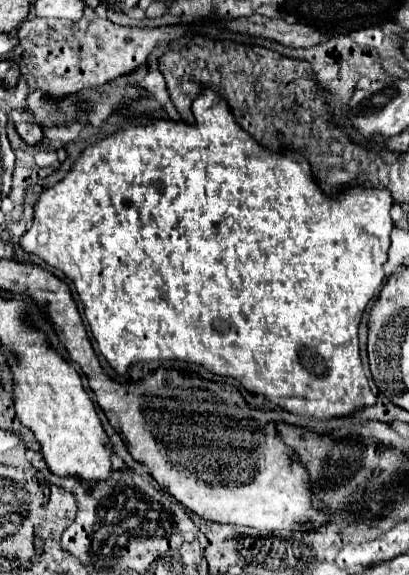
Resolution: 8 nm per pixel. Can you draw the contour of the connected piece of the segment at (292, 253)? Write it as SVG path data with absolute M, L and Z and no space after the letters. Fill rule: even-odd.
M203 90L193 100L191 110L195 124L149 118L145 124L129 124L85 148L65 178L39 194L33 206L33 226L21 238L23 250L39 256L53 268L59 268L75 284L85 304L85 316L99 352L119 374L125 374L127 366L137 360L187 360L203 364L215 374L237 378L245 390L263 394L281 408L305 416L347 416L357 408L375 404L375 396L359 358L357 328L367 302L377 294L379 286L387 278L383 266L387 262L389 234L393 230L393 220L389 216L393 198L389 190L351 186L337 194L325 194L313 178L311 166L303 154L293 150L265 150L261 142L237 124L227 100L219 92Z

